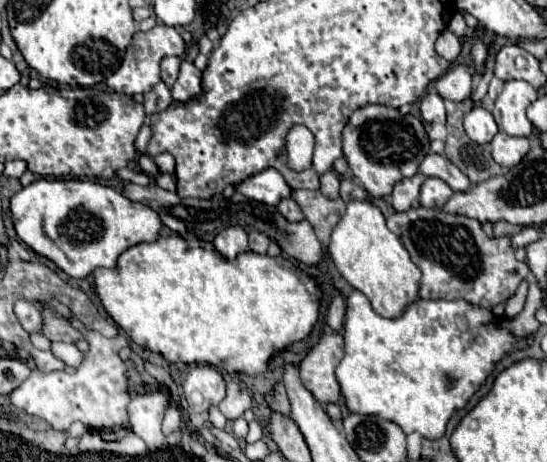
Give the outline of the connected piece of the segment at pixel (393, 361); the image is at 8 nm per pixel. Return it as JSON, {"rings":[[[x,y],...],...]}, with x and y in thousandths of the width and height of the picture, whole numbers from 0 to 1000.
{"rings":[[[647,630],[636,643],[640,656],[640,695],[636,677],[629,686],[629,773],[614,794],[614,825],[625,842],[633,881],[640,894],[687,898],[702,911],[720,911],[746,942],[764,933],[779,950],[801,950],[812,942],[823,898],[845,885],[856,864],[874,846],[874,838],[899,807],[903,786],[914,781],[925,764],[958,755],[969,734],[943,734],[932,716],[910,708],[910,690],[892,669],[870,669],[845,647],[834,652],[757,652],[746,656],[731,686],[706,690],[691,682],[673,643],[658,630]]]}

